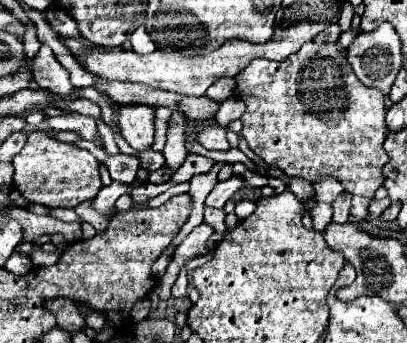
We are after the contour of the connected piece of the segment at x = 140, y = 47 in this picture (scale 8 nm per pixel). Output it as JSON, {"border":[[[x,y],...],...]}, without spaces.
{"border":[[[144,27],[136,29],[136,31],[132,33],[130,41],[132,41],[132,47],[136,49],[136,53],[140,53],[140,55],[148,55],[148,53],[156,51],[156,45],[152,43],[152,39],[148,37],[148,33],[146,33]]]}

